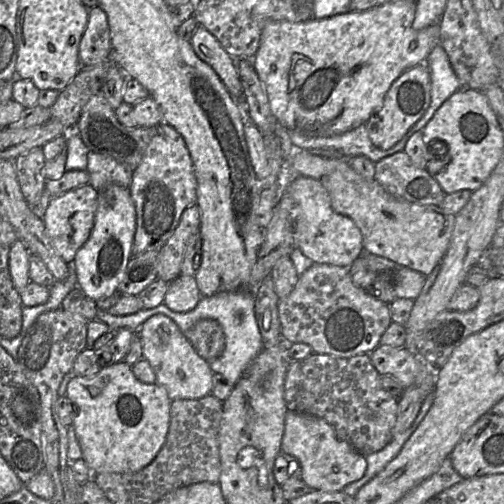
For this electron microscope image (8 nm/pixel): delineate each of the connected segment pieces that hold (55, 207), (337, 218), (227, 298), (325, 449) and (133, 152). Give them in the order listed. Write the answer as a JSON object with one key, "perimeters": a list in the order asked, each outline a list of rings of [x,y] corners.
{"perimeters":[[[[89,184],[51,198],[43,214],[43,222],[56,252],[66,263],[72,263],[78,250],[88,240],[98,207],[98,191]]],[[[294,177],[287,187],[294,202],[294,240],[301,252],[319,264],[349,268],[364,251],[360,229],[349,217],[332,209],[330,196],[320,180]]],[[[248,290],[219,292],[208,297],[202,296],[196,307],[189,312],[174,312],[164,303],[151,308],[149,312],[150,317],[156,314],[164,314],[171,318],[184,335],[199,320],[216,320],[221,325],[225,335],[225,348],[219,357],[207,362],[214,373],[221,374],[232,385],[237,383],[250,363],[263,349],[262,338],[254,310],[254,296]]],[[[291,410],[285,414],[281,451],[300,462],[300,479],[312,490],[342,491],[348,484],[361,479],[367,469],[366,457],[339,439],[329,423],[319,417]]],[[[98,93],[92,96],[82,109],[75,130],[91,152],[109,156],[129,166],[134,171],[140,164],[150,141],[155,136],[157,127],[124,127],[117,120],[115,111],[107,99],[102,93]]]]}

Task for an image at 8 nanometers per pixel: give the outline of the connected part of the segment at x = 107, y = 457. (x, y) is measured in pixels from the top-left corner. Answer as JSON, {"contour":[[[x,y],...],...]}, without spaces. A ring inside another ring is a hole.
{"contour":[[[120,361],[116,364],[113,364],[108,367],[103,367],[100,369],[99,372],[92,376],[83,377],[83,376],[75,376],[72,378],[66,388],[66,397],[74,404],[78,406],[79,412],[76,417],[73,418],[73,427],[75,431],[75,435],[77,438],[77,441],[79,443],[81,452],[82,452],[82,459],[85,461],[86,465],[90,469],[91,473],[93,475],[99,474],[99,473],[135,473],[149,465],[158,452],[163,447],[166,437],[168,434],[169,429],[169,422],[170,422],[170,405],[171,400],[168,397],[166,389],[157,384],[145,384],[140,382],[133,374],[131,366],[126,364],[124,361]],[[91,386],[96,386],[100,389],[100,393],[97,396],[92,396],[90,394],[89,388]]]}

